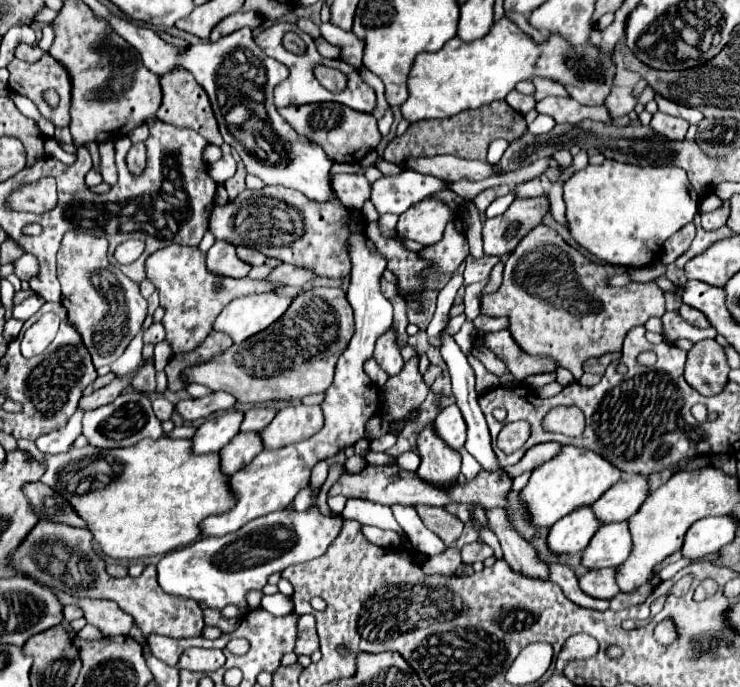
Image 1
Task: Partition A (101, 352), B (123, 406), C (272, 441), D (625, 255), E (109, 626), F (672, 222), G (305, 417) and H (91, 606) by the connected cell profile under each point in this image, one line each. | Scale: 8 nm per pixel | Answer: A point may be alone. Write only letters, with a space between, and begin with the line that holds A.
A
B
C G
D F
E H

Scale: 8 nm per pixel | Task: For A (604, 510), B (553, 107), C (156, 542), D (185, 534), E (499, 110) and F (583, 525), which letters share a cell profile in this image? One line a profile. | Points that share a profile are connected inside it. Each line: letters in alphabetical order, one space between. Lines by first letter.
A
B
C D
E
F

